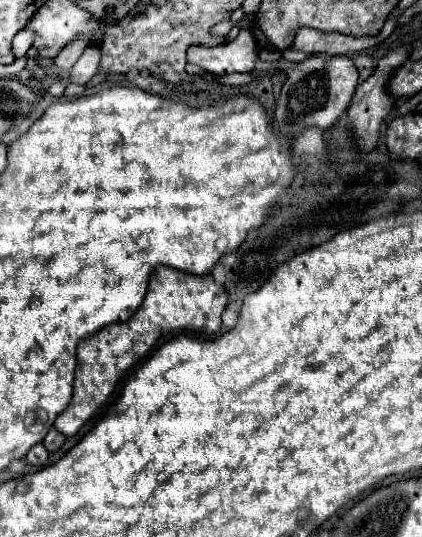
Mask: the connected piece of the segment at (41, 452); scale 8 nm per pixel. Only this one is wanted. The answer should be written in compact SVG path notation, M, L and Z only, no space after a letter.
M39 443L39 445L33 445L33 447L29 449L29 453L25 455L25 461L31 463L31 465L45 465L47 457L49 457L47 449L43 447L43 443Z

